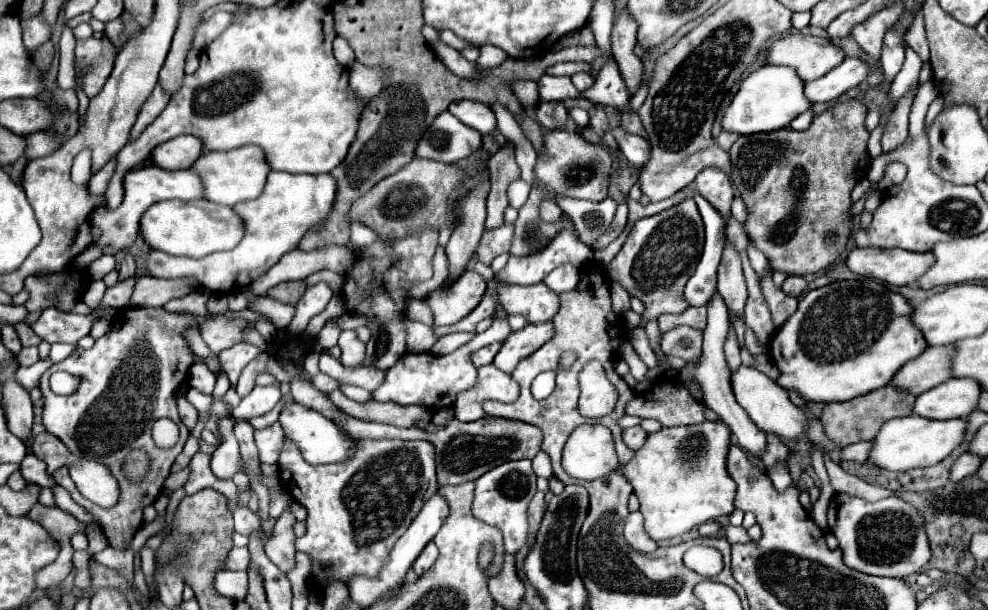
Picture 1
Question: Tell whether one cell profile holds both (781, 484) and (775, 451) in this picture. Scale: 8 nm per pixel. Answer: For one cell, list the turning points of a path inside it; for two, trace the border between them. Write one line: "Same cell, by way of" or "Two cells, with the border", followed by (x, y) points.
Two cells, with the border (767, 471), (770, 470), (770, 468), (773, 468), (773, 465), (775, 465), (777, 461), (787, 461)

